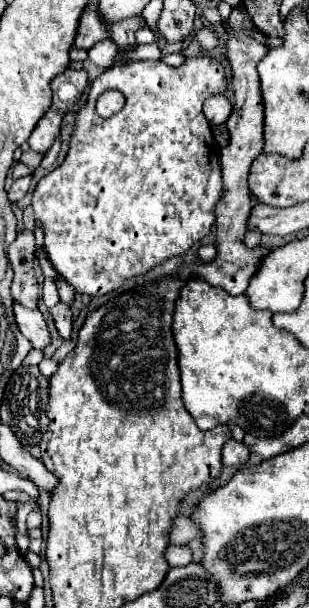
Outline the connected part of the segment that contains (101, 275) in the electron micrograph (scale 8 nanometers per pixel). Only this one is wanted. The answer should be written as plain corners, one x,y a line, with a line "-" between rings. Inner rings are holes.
210,56
188,58
178,68
162,60
114,64
90,84
86,104
76,114
64,162
38,182
32,196
34,214
46,232
44,248
48,258
74,292
104,296
126,280
184,254
210,232
216,220
214,208
222,198
222,172
218,164
218,144
210,122
202,114
202,104
222,86
224,66
-
110,88
126,96
126,106
118,114
102,118
96,114
94,104
96,98

